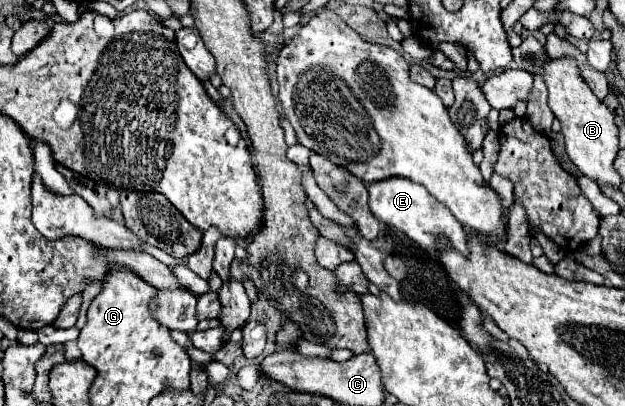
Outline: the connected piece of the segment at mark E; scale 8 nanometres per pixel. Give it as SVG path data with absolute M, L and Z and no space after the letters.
M390 177L386 181L374 181L368 185L368 193L370 193L370 211L374 213L376 219L380 219L382 223L386 223L392 229L402 231L404 235L408 235L414 243L418 243L422 249L440 249L434 241L438 235L444 235L450 245L454 245L454 249L458 249L460 253L468 253L466 249L466 233L460 225L460 221L442 205L438 203L422 185L404 179L404 177Z

